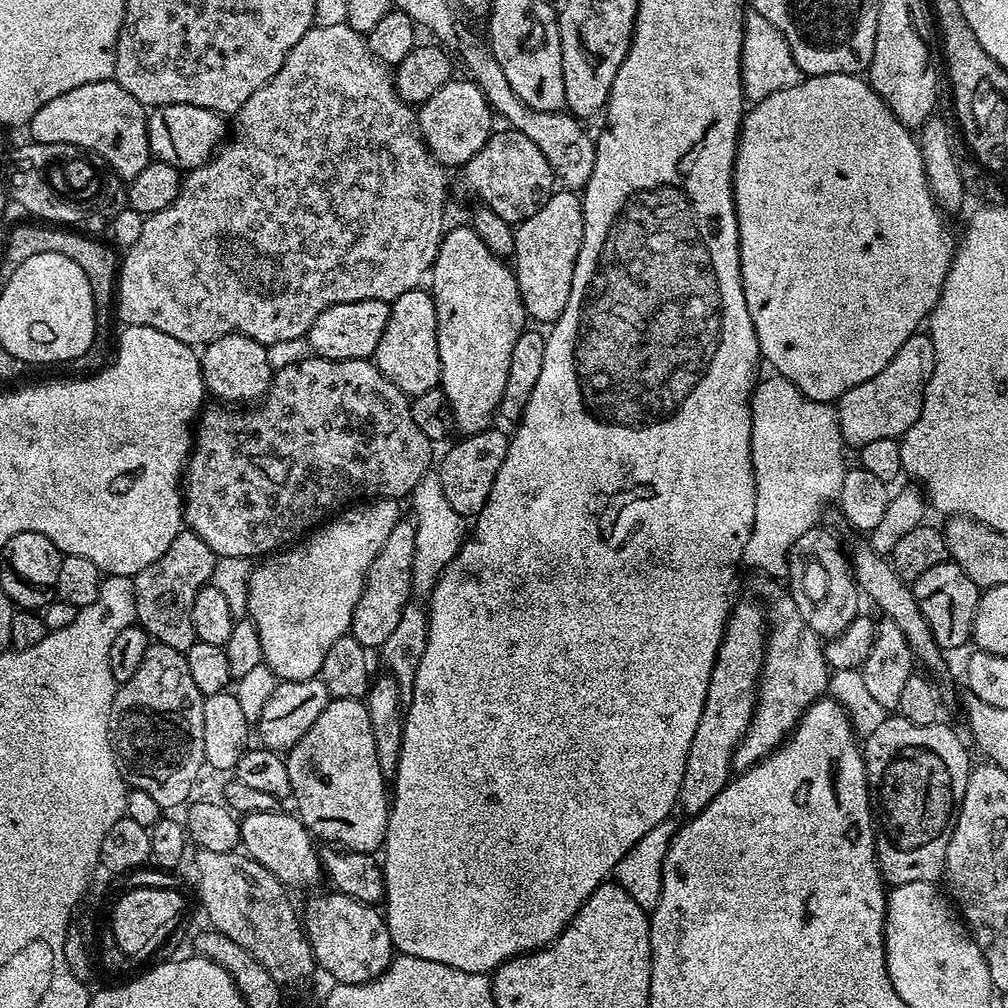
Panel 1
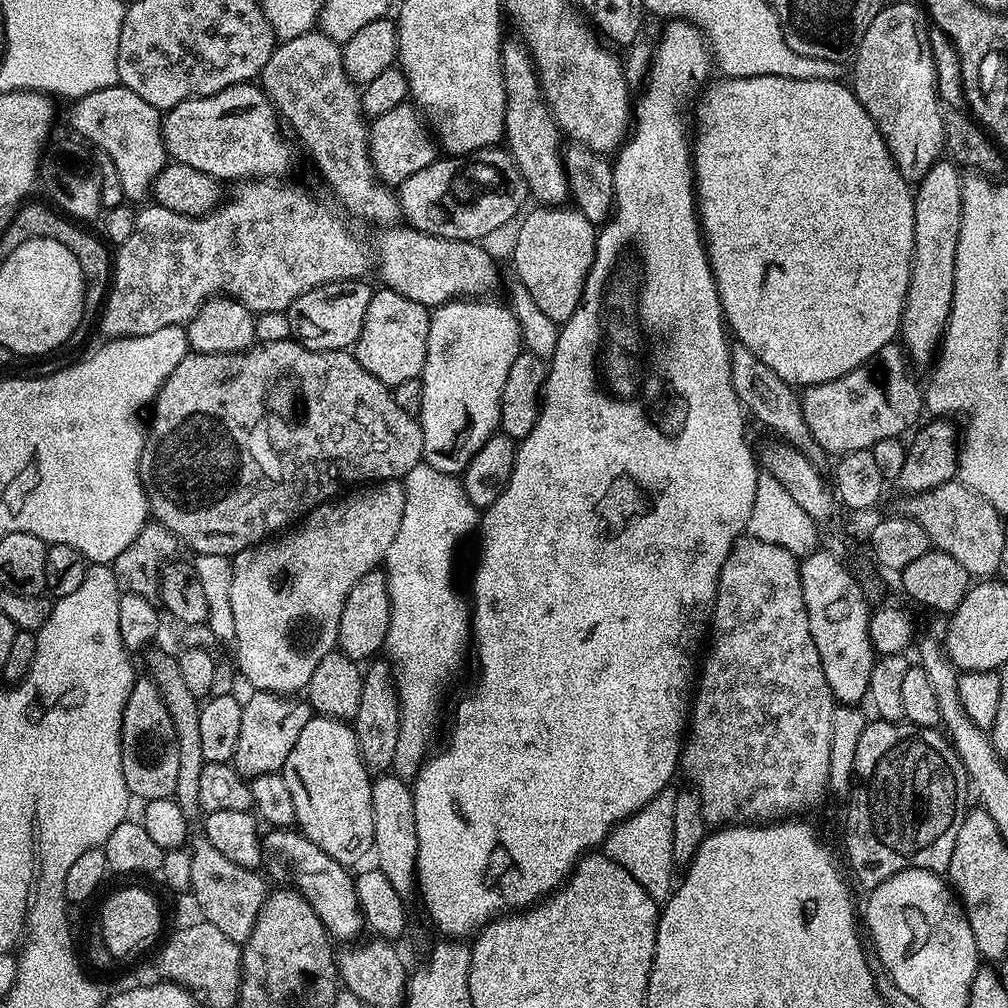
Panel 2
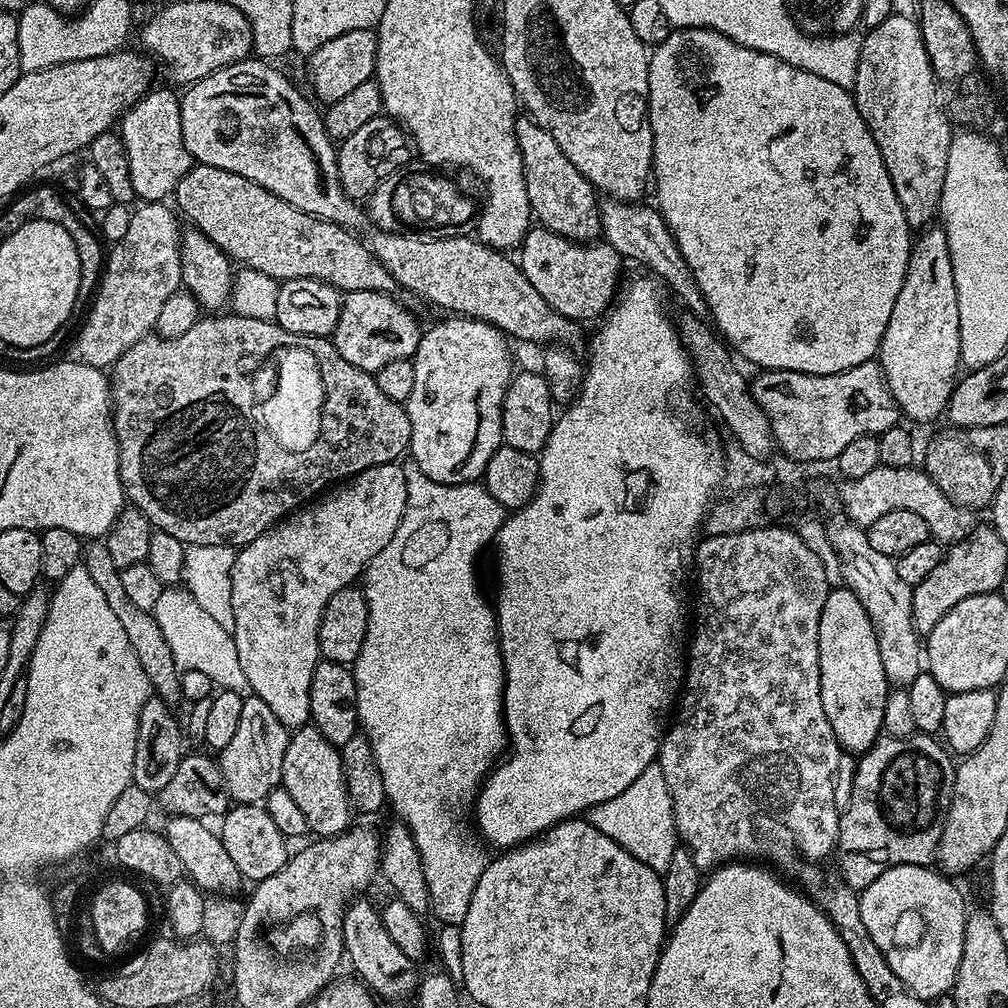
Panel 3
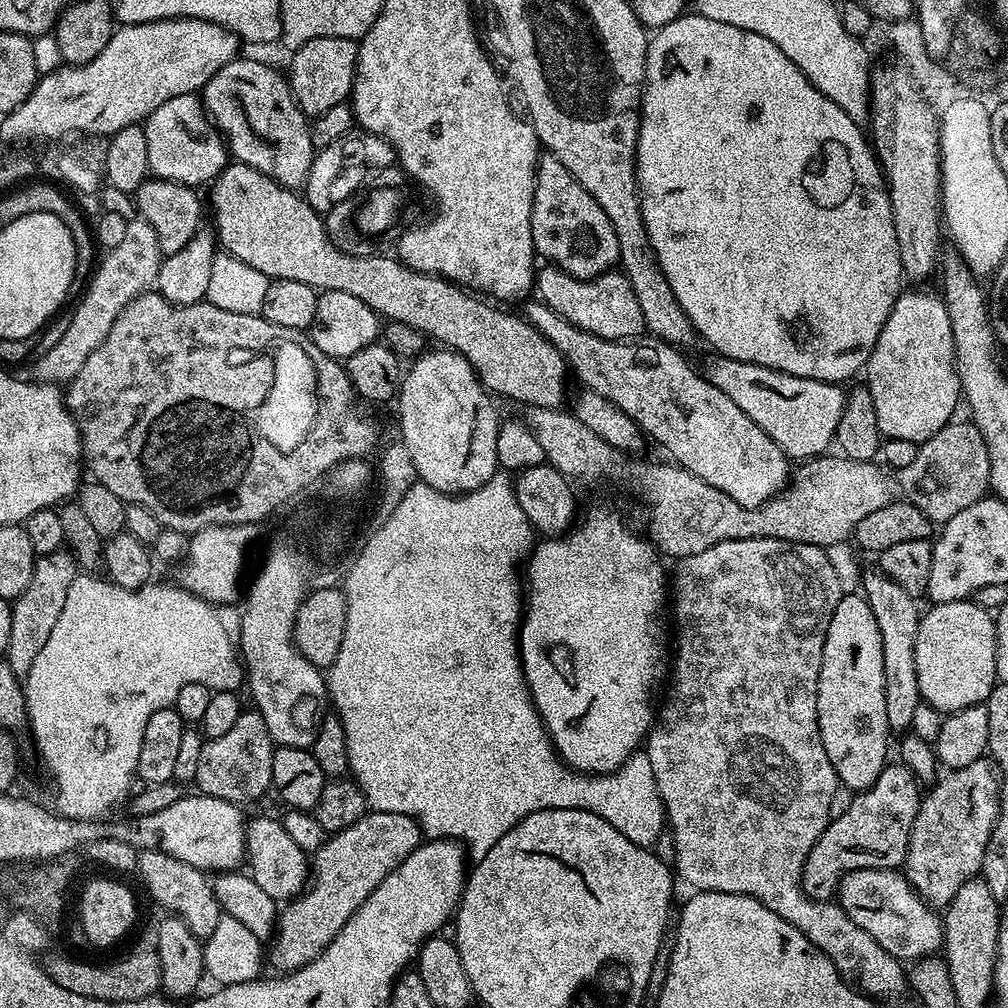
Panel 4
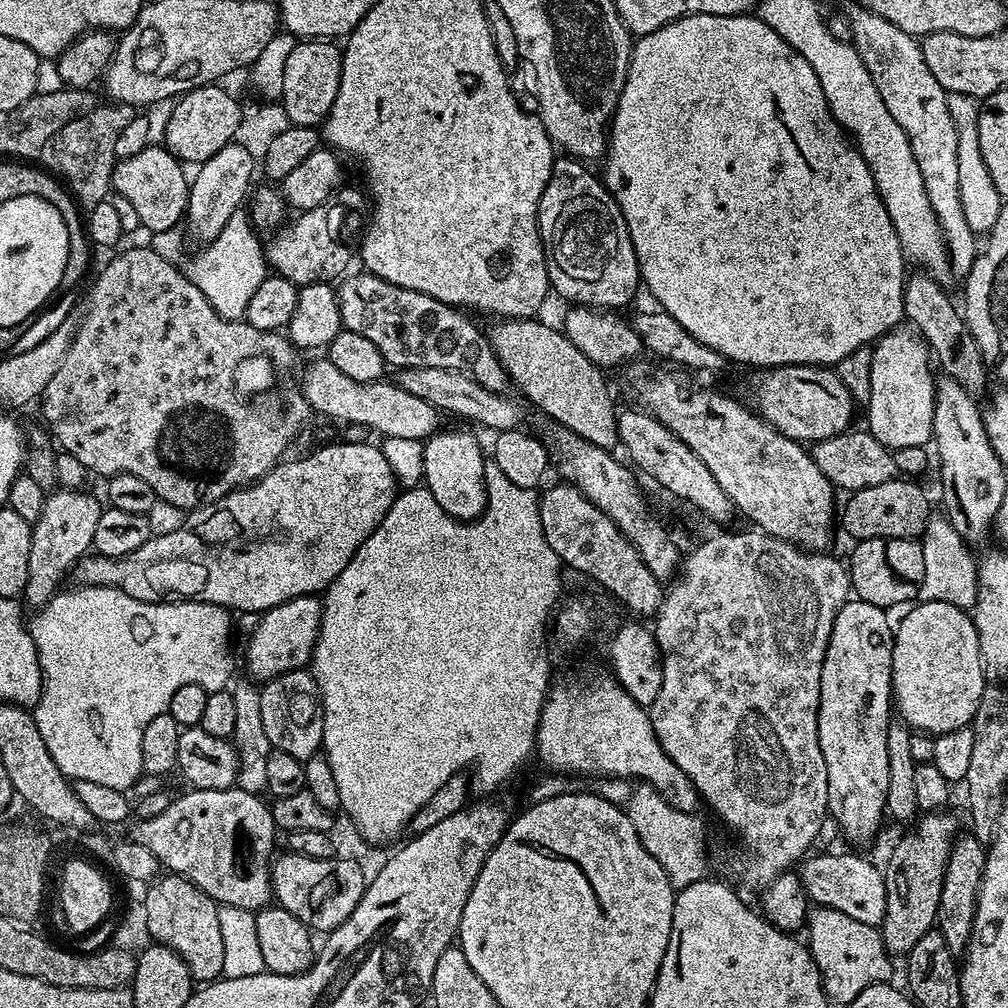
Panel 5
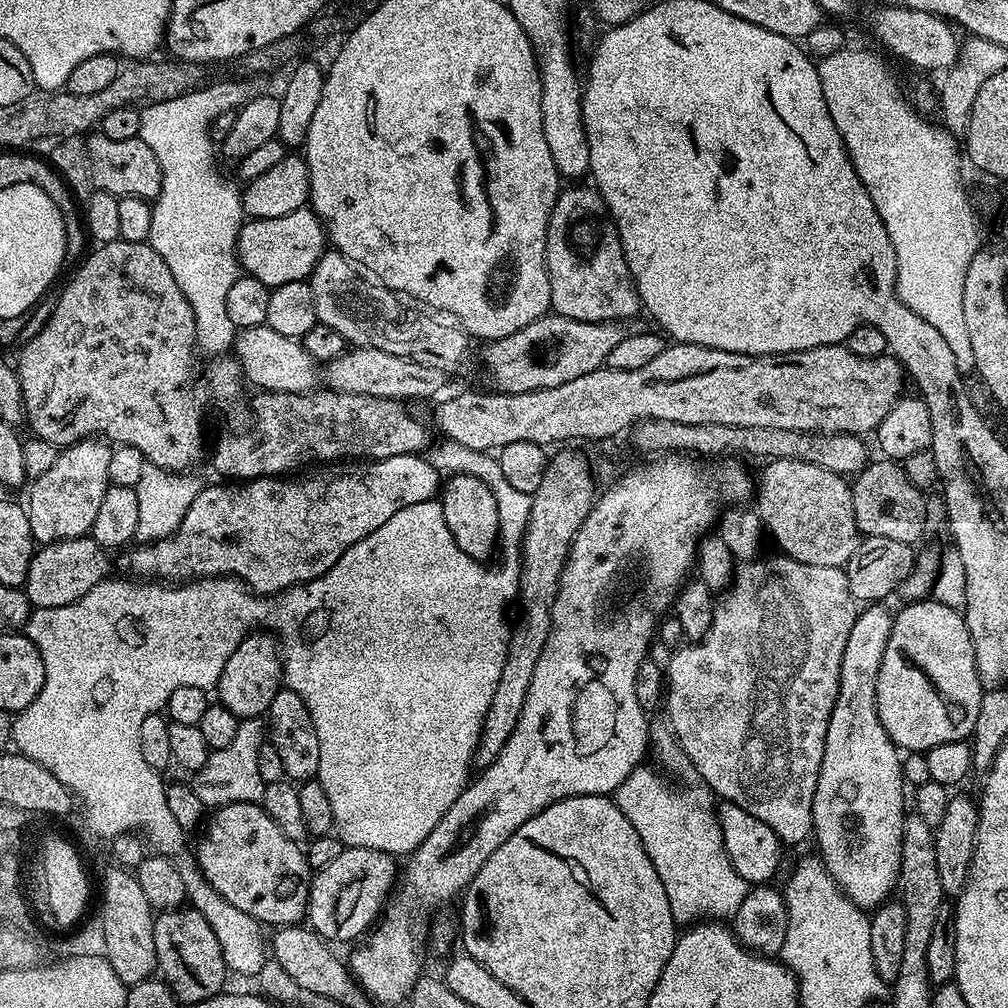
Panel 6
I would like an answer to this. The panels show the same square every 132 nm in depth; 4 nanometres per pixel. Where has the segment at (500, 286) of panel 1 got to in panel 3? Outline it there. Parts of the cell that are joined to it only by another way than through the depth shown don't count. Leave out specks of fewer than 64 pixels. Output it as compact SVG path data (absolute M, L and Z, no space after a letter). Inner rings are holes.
M444 318L441 324L425 331L412 357L414 390L406 402L410 418L410 456L426 478L443 484L470 484L483 477L490 458L504 444L502 402L504 389L514 375L509 337L484 320Z

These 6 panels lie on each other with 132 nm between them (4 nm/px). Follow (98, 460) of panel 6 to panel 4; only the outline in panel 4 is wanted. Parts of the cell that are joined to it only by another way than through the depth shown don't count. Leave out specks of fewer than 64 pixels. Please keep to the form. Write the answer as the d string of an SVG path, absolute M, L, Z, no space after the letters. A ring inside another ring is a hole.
M68 550L36 557L34 574L30 574L30 586L26 586L26 590L17 600L11 601L12 621L10 622L6 659L10 662L10 668L16 676L21 678L27 676L34 664L34 658L38 658L42 646L46 646L46 642L62 614L62 605L66 602L66 594L70 591L70 586L74 586L77 575L76 559Z

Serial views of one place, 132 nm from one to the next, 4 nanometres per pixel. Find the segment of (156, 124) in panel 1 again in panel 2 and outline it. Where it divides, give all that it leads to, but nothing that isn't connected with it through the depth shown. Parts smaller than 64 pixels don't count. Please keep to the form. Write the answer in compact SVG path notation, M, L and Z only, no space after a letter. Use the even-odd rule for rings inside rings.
M249 82L246 84L235 84L234 86L226 86L226 90L218 90L218 94L210 94L209 96L199 96L198 98L190 98L186 102L178 102L178 106L167 109L163 113L160 129L164 135L164 148L168 151L169 157L175 163L185 164L186 166L194 166L194 170L202 170L202 174L210 174L215 180L221 182L243 182L246 180L271 180L273 178L284 178L289 175L288 171L292 168L292 148L288 145L289 137L280 133L282 129L282 121L276 111L276 108L270 102L270 98L264 92L263 87L259 83Z

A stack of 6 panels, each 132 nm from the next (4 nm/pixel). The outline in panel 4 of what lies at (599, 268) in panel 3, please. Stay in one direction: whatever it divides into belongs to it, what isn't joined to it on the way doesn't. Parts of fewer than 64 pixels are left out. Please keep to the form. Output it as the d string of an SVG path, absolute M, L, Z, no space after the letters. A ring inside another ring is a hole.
M544 266L536 273L534 281L535 291L540 291L539 299L550 306L566 322L570 322L576 328L586 330L598 338L607 340L635 340L645 331L644 319L642 318L642 306L638 306L638 298L634 294L634 286L625 278L623 271L613 270L603 272L600 276L595 276L593 280L579 280L570 274L566 274L555 266Z

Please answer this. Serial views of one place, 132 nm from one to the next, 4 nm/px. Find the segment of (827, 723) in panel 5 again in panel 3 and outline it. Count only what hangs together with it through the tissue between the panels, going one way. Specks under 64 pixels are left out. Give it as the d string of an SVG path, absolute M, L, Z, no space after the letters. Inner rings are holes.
M836 586L828 593L826 606L818 622L818 654L822 682L822 710L826 710L826 718L830 718L834 738L845 753L863 754L880 739L884 731L884 711L890 685L886 678L886 670L882 670L882 654L878 654L878 638L874 634L874 626L866 610L862 610L862 602L854 598L849 588Z

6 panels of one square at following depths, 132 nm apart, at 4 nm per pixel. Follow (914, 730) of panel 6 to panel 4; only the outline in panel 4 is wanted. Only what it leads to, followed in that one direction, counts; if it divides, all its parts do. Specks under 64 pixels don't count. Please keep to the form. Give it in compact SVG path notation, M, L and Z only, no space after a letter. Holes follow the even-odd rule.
M971 599L955 600L954 602L946 602L945 604L932 604L929 612L925 611L920 618L918 626L918 634L914 642L914 666L918 666L918 690L920 691L920 699L925 704L934 706L942 714L957 712L966 706L974 706L987 701L992 689L996 687L998 681L996 679L996 621L993 613L987 608L983 608L981 604L973 602Z

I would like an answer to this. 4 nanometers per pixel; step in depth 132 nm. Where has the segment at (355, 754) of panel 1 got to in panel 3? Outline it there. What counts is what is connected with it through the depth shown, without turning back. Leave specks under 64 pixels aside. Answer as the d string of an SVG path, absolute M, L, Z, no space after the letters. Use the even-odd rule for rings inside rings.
M314 726L295 729L289 735L286 758L282 758L280 783L302 809L309 833L320 838L340 836L353 823L354 809L348 800L339 747L331 744Z

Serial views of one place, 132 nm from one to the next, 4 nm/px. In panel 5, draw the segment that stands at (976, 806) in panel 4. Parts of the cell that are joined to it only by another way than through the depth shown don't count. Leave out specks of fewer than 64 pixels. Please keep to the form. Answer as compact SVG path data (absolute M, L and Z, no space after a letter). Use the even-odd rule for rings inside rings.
M941 810L921 815L914 827L908 830L913 832L906 833L897 842L888 861L882 864L886 886L886 914L878 929L889 953L906 954L914 942L922 938L922 934L933 931L946 862L950 858L952 843L961 831L959 822L950 813L951 811Z

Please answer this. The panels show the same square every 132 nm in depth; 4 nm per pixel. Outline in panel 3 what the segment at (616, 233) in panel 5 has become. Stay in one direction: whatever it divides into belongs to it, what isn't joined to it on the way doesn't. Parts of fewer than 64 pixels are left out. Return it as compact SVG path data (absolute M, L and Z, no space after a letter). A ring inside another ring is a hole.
M517 115L516 137L522 154L526 194L539 227L549 228L554 234L578 244L595 241L601 235L600 206L592 183L580 173L578 166L574 166L574 162L570 162L570 158L566 158L566 154L562 154L562 146L558 146L542 126L535 124L531 116Z

